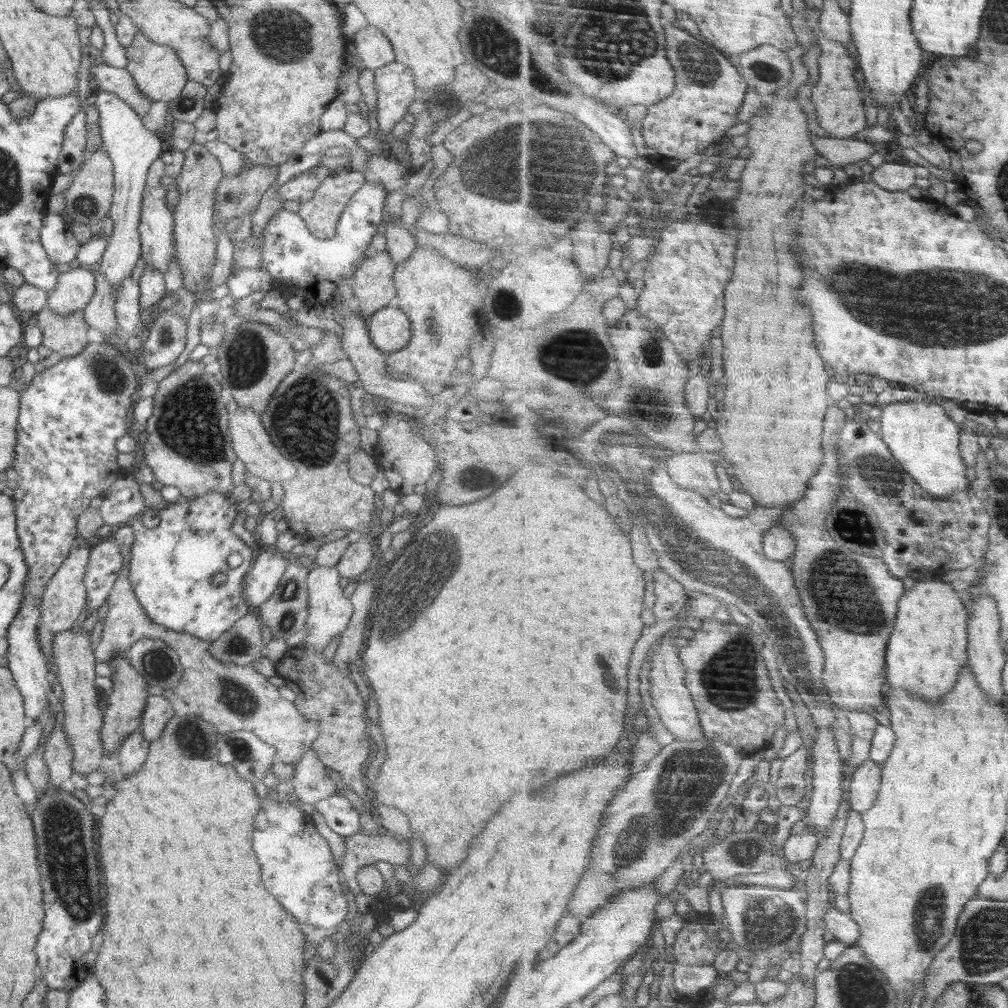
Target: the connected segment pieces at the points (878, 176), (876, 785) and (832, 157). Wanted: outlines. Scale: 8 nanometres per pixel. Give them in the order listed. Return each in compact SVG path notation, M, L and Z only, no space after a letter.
M890 159L890 162L879 166L873 174L873 180L882 188L892 192L907 191L916 186L918 174L914 164L900 164Z
M868 760L852 778L852 809L858 813L866 813L876 805L883 787L883 764Z
M813 133L815 145L822 156L832 162L834 168L845 170L846 165L853 165L860 160L866 160L886 146L874 145L872 142L860 141L852 138L838 138L834 136L819 137Z

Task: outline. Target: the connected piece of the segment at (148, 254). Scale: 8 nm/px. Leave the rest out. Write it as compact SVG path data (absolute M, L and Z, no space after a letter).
M158 158L150 165L141 200L142 214L138 228L144 270L158 270L160 274L166 274L170 262L174 260L174 208L169 209L166 205L166 193L170 187L160 183L160 179L166 174L166 165L164 158Z

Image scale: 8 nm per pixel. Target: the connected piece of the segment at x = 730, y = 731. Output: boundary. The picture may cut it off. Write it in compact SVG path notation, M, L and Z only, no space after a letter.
M704 618L703 622L695 637L681 645L681 657L690 678L686 684L694 692L706 737L730 742L748 752L760 752L786 722L785 704L774 690L764 658L764 638L754 631L754 626L738 624L734 619L723 623Z

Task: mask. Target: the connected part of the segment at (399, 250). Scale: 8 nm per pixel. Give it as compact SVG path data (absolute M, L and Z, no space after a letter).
M400 220L386 221L386 251L395 265L402 264L417 247L417 239L412 230L402 226Z

